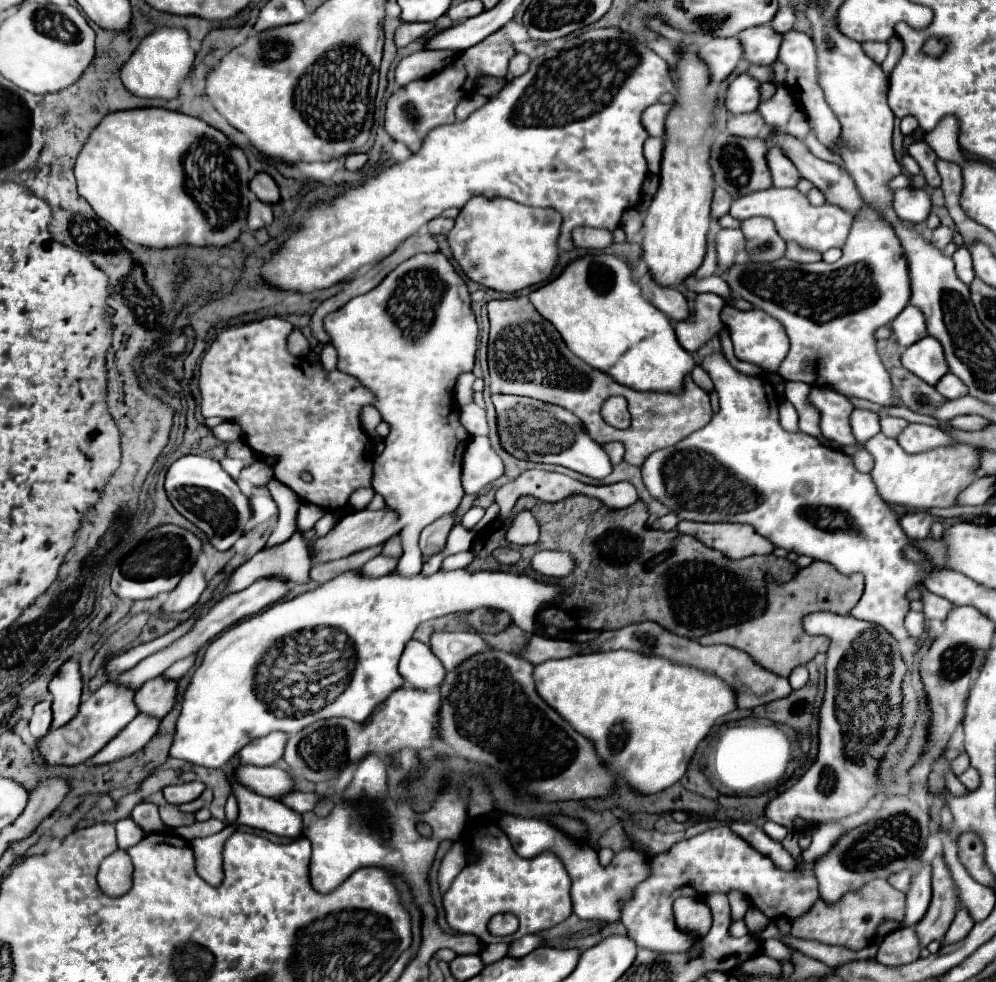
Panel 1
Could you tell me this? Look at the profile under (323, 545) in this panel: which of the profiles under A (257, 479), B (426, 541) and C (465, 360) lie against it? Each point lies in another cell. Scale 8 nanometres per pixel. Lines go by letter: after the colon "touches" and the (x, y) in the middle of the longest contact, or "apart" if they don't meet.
A: apart
B: apart
C: touches (396, 515)

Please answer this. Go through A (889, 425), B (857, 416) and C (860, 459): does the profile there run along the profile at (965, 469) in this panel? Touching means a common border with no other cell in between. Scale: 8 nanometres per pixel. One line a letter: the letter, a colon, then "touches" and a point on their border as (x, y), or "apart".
A: touches (887, 435)
B: touches (871, 437)
C: touches (870, 455)

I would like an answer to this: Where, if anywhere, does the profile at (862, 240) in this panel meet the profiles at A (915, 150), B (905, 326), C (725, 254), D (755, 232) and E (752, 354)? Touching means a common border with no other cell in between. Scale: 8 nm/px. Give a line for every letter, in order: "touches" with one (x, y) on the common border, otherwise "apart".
A: apart
B: touches (899, 313)
C: touches (733, 264)
D: touches (764, 261)
E: touches (784, 329)

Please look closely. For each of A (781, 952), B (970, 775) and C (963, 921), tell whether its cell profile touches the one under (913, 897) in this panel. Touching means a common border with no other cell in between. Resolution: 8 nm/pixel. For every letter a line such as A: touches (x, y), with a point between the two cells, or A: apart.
A: apart
B: apart
C: apart

